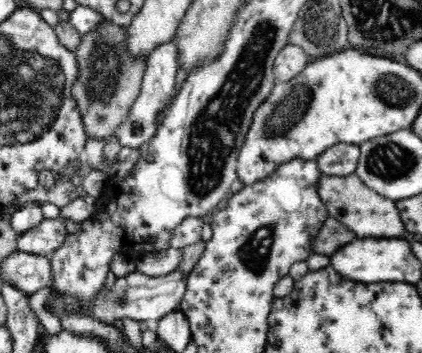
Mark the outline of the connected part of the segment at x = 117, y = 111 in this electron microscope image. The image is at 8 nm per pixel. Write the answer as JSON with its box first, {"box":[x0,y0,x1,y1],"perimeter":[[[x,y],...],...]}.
{"box":[72,21,147,138],"perimeter":[[[110,21],[102,24],[101,30],[83,36],[76,51],[80,76],[72,87],[88,138],[108,138],[115,128],[128,116],[134,100],[140,92],[142,75],[147,58],[131,58],[124,49],[126,28]]]}

